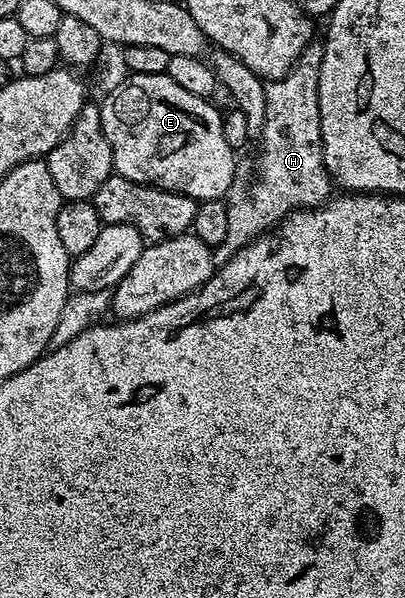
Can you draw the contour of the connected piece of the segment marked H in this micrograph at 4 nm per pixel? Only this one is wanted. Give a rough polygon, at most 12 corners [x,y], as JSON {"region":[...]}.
{"region":[[313,40],[266,82],[263,166],[232,188],[216,267],[332,196]]}

